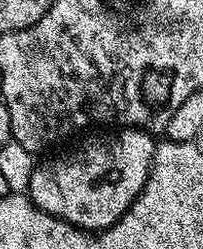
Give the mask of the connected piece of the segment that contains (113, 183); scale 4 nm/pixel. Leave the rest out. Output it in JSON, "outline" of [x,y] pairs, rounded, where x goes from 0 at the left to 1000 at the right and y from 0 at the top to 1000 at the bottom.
{"outline":[[[576,514],[532,526],[517,550],[473,550],[419,582],[379,590],[360,614],[320,631],[256,631],[241,647],[197,647],[177,679],[148,703],[148,735],[133,751],[133,783],[153,807],[207,847],[305,880],[325,896],[374,904],[389,920],[488,928],[537,920],[562,896],[621,863],[621,847],[680,799],[680,783],[709,763],[709,739],[729,727],[729,691],[759,639],[759,606],[773,570],[754,538],[709,518]]]}

